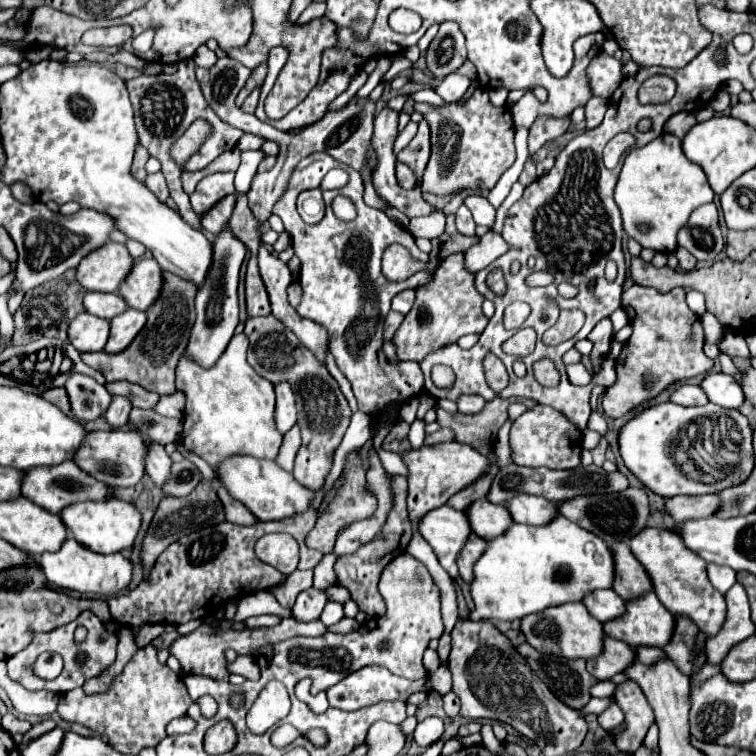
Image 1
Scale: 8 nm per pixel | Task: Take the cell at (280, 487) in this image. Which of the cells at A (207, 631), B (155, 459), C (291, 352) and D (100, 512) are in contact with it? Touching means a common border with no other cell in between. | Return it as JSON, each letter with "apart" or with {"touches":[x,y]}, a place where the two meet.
{"A":"apart","B":"apart","C":{"touches":[302,484]},"D":"apart"}

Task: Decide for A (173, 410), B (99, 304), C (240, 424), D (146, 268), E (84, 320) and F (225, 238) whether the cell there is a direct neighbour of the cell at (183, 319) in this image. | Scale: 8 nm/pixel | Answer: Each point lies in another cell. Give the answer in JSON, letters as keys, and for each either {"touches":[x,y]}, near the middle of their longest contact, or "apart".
{"A":{"touches":[168,393]},"B":"apart","C":{"touches":[175,371]},"D":{"touches":[160,293]},"E":{"touches":[92,351]},"F":{"touches":[193,322]}}

